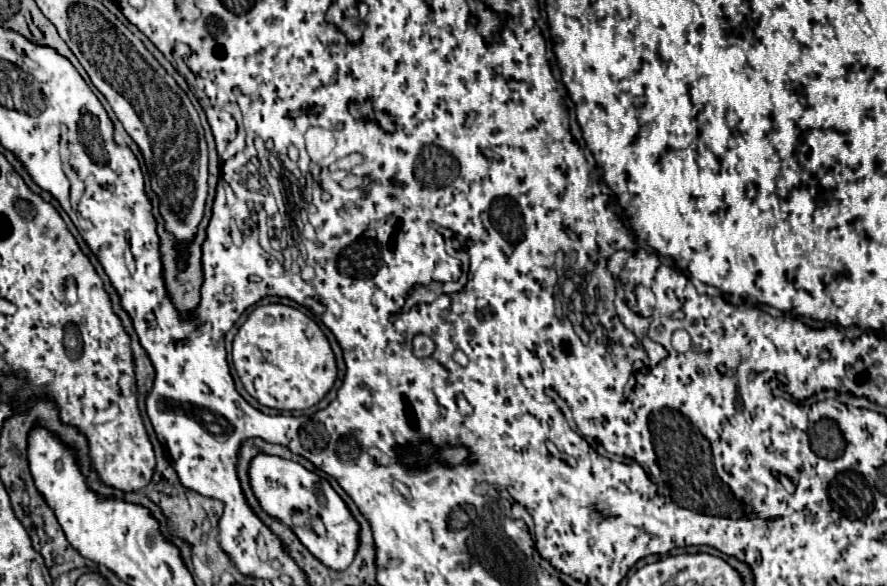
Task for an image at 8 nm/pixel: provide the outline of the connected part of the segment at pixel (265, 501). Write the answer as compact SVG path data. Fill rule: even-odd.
M259 452L251 464L249 464L249 482L255 498L259 500L259 506L273 518L281 520L285 526L289 526L299 542L327 568L331 570L345 570L357 552L359 546L359 524L351 516L345 502L339 498L339 494L331 488L331 484L325 478L319 478L315 472L309 472L301 464L293 460L285 460L279 456L263 454ZM293 512L309 512L311 516L317 516L325 524L325 536L317 536L311 532L309 526L295 526Z

